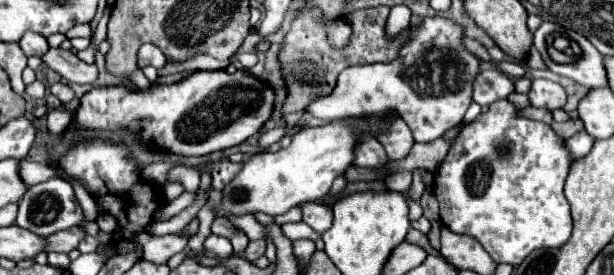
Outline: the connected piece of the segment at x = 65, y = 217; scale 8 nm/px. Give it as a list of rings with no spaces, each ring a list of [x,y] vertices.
[[[51,177],[51,179],[45,181],[45,183],[31,185],[31,187],[27,189],[27,193],[23,195],[23,201],[19,203],[17,225],[23,227],[23,229],[27,229],[27,231],[31,231],[31,233],[35,233],[35,235],[47,237],[47,235],[53,235],[53,233],[57,233],[57,231],[75,227],[75,225],[79,225],[79,223],[85,223],[89,235],[97,235],[99,231],[97,223],[85,221],[83,211],[81,211],[81,205],[79,205],[77,199],[75,199],[75,193],[73,193],[71,183],[65,181],[65,179],[61,179],[61,177]]]

